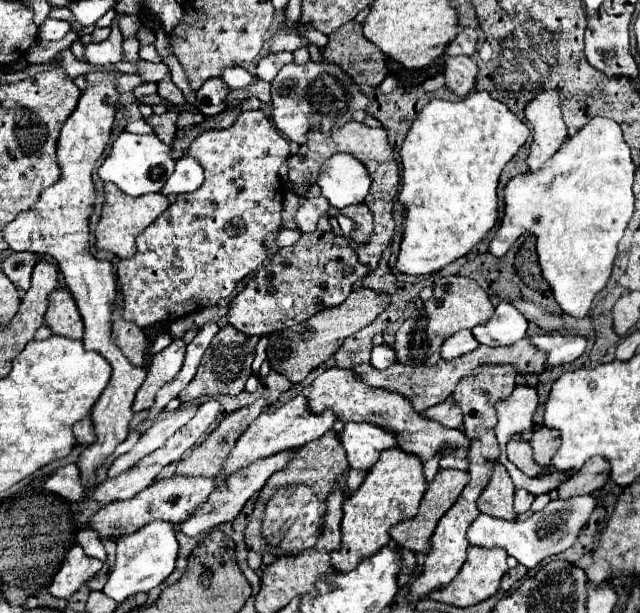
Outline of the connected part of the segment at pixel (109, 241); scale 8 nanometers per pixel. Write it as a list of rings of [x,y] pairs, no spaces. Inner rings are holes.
[[[106,184],[102,216],[100,216],[100,220],[96,224],[96,232],[94,232],[96,250],[108,250],[108,252],[116,254],[118,258],[130,258],[136,248],[136,244],[134,244],[136,236],[142,234],[144,228],[148,228],[168,206],[170,206],[170,202],[162,194],[144,194],[138,198],[130,198],[122,190],[114,188],[114,184]]]

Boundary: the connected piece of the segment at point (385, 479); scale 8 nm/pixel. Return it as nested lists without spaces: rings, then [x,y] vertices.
[[[400,448],[384,450],[374,468],[368,470],[368,476],[360,484],[360,488],[342,504],[342,546],[338,552],[330,552],[332,566],[338,572],[348,572],[350,568],[354,568],[354,564],[358,564],[358,560],[374,556],[380,548],[384,548],[390,542],[390,526],[418,514],[418,506],[426,488],[428,484],[422,474],[420,458],[416,458],[414,454],[406,454]]]

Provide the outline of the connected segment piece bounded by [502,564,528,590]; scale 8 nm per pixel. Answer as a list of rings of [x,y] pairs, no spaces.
[[[514,566],[514,568],[510,568],[504,576],[502,576],[502,590],[510,590],[512,586],[516,586],[524,576],[526,576],[526,568],[524,566]]]

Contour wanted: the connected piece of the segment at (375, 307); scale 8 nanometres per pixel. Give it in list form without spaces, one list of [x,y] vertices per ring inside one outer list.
[[[358,288],[358,290],[352,290],[352,294],[348,296],[348,300],[344,304],[326,308],[326,310],[314,314],[312,318],[308,318],[306,322],[296,324],[294,328],[286,328],[282,332],[270,334],[268,336],[270,344],[268,344],[266,352],[268,352],[268,362],[270,362],[272,370],[286,376],[292,384],[302,382],[314,368],[318,368],[328,358],[332,358],[348,336],[352,336],[354,332],[358,332],[364,326],[368,326],[370,322],[374,322],[374,318],[378,314],[382,314],[388,308],[388,304],[390,304],[390,294],[376,292],[370,288]]]

